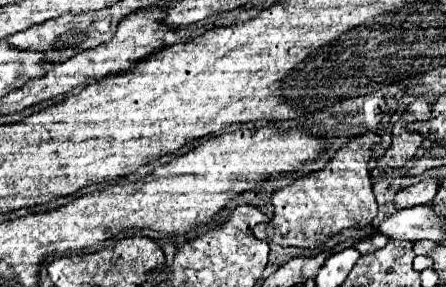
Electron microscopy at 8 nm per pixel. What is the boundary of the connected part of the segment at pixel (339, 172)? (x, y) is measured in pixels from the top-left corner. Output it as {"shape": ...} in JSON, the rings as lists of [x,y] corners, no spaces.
{"shape":[[[363,133],[349,137],[345,145],[337,149],[333,159],[319,171],[291,179],[283,189],[271,193],[275,215],[269,223],[259,223],[253,233],[257,239],[277,243],[281,247],[319,247],[327,237],[349,227],[363,227],[377,215],[377,201],[371,189],[371,175],[367,167],[367,145],[377,135]]]}

